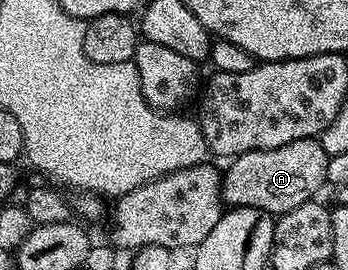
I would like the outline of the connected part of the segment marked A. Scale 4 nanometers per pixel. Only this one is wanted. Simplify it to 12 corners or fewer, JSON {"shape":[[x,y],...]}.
{"shape":[[316,138],[236,156],[221,177],[230,208],[274,217],[326,186]]}

